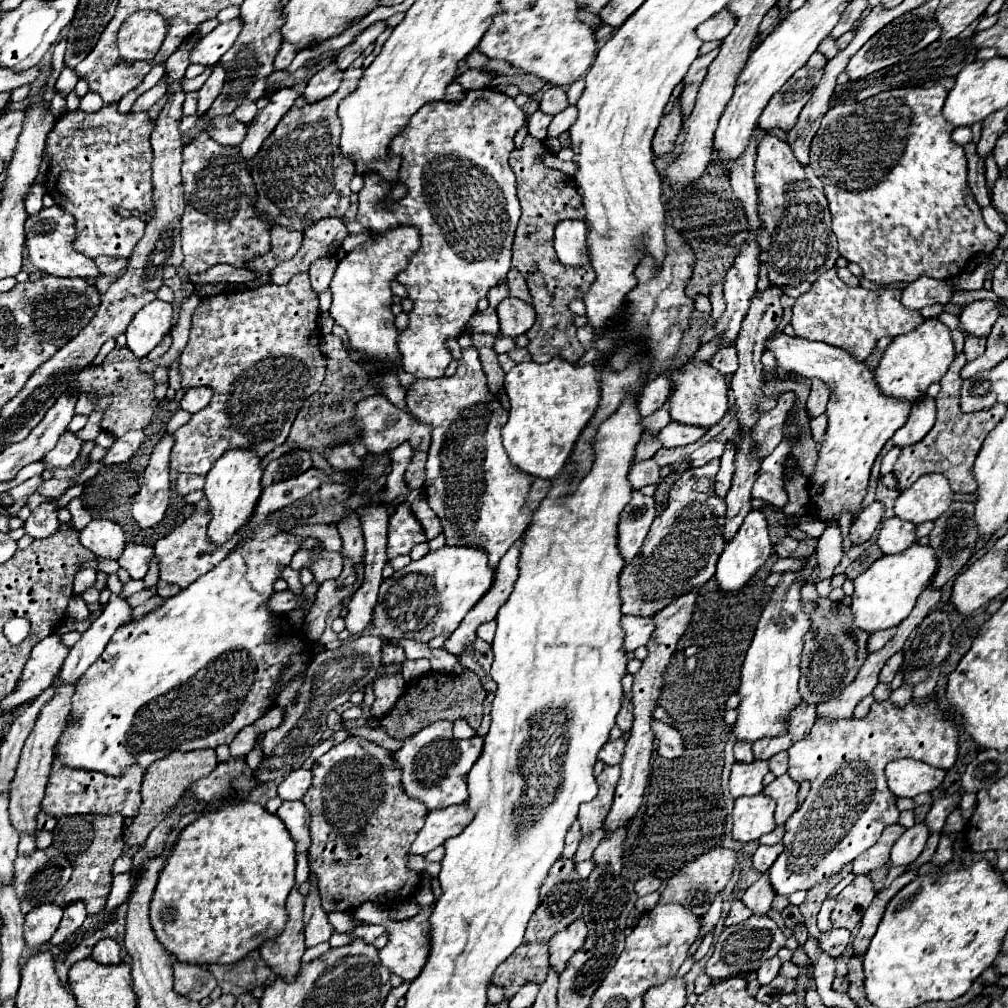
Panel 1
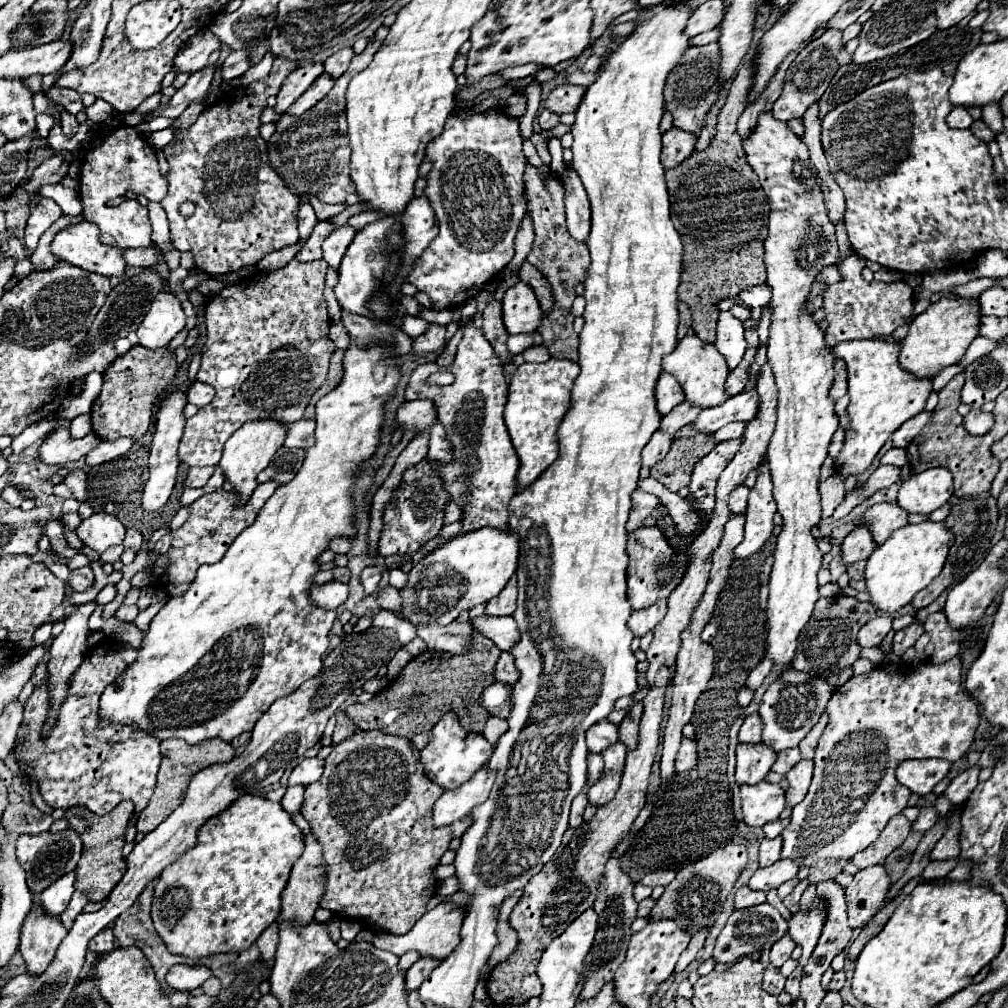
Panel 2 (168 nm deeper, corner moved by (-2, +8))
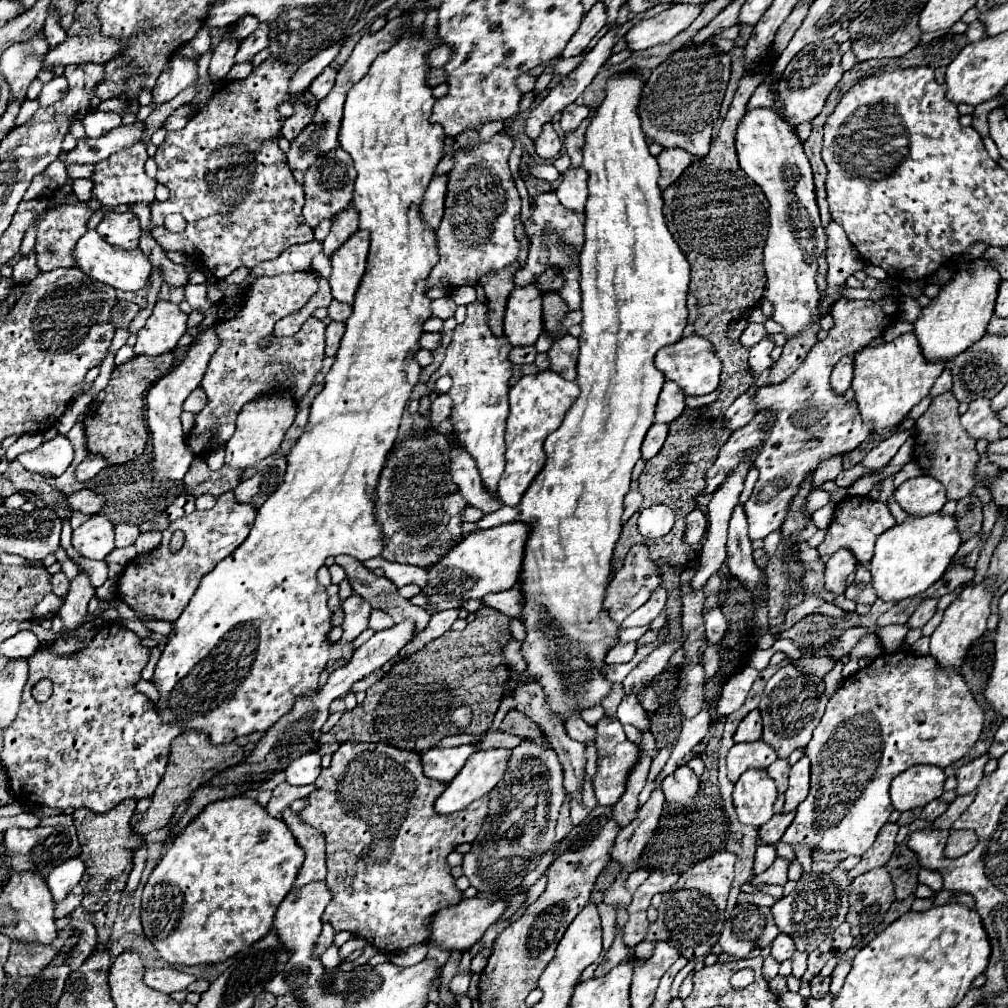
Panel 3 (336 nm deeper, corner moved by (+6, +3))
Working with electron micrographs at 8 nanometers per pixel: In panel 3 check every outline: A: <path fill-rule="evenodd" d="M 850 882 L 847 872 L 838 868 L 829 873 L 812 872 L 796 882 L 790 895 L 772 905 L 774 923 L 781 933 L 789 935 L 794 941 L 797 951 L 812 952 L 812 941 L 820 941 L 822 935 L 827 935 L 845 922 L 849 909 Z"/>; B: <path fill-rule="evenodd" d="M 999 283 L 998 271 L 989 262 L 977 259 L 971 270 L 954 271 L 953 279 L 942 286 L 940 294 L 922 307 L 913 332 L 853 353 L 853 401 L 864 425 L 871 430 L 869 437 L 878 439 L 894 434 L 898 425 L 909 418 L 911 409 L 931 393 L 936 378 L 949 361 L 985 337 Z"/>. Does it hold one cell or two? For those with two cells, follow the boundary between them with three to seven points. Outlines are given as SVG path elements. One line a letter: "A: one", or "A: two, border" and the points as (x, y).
A: one
B: two, border (913, 331), (921, 354), (929, 362), (941, 361), (945, 365)

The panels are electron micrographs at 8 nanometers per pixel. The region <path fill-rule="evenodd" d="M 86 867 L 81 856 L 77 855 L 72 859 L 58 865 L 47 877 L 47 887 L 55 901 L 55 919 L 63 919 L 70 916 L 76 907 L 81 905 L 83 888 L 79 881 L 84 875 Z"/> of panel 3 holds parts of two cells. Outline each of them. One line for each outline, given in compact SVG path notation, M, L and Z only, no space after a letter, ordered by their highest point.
M77 855L51 871L50 876L45 880L55 904L63 901L70 893L70 890L74 886L79 885L85 870L86 867L81 856Z
M80 884L74 886L63 901L55 904L55 919L63 919L68 915L70 916L70 913L72 913L76 907L81 905L82 898L83 888Z

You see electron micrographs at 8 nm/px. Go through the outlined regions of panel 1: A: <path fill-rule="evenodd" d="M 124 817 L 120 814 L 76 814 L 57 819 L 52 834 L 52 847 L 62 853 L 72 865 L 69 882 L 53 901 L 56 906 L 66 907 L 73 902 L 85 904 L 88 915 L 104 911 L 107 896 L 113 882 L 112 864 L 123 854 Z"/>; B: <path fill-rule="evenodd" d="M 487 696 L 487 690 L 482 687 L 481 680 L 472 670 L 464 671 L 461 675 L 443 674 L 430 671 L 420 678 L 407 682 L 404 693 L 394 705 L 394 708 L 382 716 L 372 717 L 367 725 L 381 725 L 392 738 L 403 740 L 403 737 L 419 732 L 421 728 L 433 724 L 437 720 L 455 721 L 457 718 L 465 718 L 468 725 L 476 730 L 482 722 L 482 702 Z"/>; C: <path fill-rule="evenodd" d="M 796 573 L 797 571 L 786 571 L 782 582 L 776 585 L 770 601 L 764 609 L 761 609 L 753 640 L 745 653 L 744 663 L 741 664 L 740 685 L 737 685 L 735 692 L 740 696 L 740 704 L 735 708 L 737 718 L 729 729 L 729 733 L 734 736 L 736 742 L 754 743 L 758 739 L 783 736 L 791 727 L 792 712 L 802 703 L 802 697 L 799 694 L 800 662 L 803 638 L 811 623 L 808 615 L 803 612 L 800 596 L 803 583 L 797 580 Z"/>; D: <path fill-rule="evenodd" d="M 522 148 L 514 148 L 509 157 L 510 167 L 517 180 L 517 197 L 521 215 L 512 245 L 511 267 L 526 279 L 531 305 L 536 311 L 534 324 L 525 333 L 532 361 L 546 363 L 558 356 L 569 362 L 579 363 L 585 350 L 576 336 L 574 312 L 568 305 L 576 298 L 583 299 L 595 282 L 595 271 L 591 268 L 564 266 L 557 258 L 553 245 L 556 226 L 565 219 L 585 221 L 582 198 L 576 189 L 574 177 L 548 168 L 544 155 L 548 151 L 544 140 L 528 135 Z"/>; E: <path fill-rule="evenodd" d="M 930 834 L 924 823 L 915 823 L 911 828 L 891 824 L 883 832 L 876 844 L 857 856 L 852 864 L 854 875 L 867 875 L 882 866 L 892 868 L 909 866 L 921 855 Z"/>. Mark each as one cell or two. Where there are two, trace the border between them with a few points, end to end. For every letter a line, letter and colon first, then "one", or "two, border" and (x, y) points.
A: one
B: one
C: one
D: one
E: two, border (907, 828), (893, 842), (888, 856), (889, 864)

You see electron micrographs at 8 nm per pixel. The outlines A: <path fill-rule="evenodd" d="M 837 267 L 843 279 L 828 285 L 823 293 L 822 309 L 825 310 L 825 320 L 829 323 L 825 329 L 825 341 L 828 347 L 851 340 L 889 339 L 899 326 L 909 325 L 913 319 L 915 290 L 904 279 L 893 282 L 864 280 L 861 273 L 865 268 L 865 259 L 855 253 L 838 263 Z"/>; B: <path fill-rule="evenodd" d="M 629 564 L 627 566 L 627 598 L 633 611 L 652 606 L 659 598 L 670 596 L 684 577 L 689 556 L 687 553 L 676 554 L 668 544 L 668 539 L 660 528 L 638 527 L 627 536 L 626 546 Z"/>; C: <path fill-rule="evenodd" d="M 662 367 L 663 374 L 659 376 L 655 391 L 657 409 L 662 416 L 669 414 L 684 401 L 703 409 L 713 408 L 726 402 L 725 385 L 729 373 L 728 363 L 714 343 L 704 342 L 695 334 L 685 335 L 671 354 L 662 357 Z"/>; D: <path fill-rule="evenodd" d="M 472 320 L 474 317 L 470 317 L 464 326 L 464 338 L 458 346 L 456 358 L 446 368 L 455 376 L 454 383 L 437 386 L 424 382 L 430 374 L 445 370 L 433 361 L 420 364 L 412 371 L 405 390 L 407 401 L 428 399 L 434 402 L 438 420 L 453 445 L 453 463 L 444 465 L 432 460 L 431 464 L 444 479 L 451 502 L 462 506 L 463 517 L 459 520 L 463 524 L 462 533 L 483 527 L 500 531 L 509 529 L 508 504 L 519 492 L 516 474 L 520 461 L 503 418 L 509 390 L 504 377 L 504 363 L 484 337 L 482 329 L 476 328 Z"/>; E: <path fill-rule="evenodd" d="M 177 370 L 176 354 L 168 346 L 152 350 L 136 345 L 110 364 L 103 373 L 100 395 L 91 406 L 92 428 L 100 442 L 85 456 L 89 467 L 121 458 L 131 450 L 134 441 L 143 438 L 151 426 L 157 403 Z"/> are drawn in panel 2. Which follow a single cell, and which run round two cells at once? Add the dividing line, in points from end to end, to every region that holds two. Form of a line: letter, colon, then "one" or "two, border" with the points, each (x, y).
A: one
B: one
C: two, border (663, 372), (671, 373), (679, 381), (685, 400)
D: one
E: two, border (135, 440), (123, 436), (112, 440), (100, 441)

